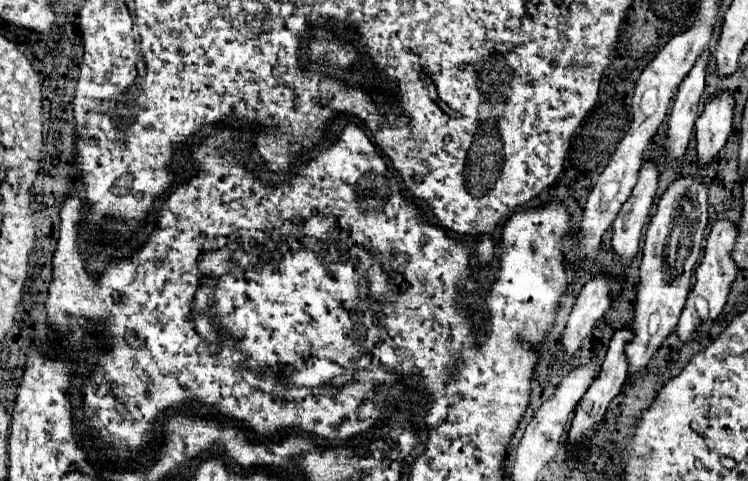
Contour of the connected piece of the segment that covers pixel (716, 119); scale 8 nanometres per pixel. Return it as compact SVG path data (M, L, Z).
M722 91L710 103L706 103L704 113L696 121L696 151L700 165L714 163L718 151L726 145L732 131L732 107L732 93Z

